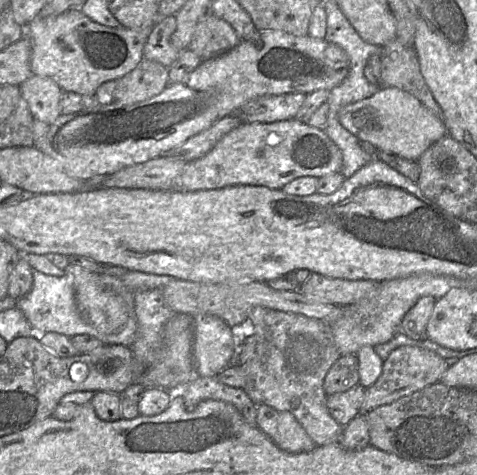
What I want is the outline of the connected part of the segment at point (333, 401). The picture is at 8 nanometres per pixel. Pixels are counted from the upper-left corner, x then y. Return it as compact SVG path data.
M354 386L347 391L328 395L326 405L330 415L343 428L361 413L365 388Z

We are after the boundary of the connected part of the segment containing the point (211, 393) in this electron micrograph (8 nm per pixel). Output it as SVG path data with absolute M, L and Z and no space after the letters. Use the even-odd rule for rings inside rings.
M198 376L181 388L179 392L182 394L188 410L193 410L201 401L207 399L227 402L239 411L254 404L242 388L225 385L216 377Z

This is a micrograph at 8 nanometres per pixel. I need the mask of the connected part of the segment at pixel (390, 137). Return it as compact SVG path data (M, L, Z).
M381 87L370 97L343 106L338 119L360 141L371 143L377 150L414 161L447 134L443 117L435 115L412 94L395 87Z

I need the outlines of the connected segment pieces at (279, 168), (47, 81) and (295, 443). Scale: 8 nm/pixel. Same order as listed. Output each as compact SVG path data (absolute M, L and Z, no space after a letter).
M294 119L242 123L224 135L206 155L187 162L177 190L194 192L233 185L281 189L296 178L320 178L341 172L341 167L341 151L323 130Z
M31 75L19 86L34 120L50 126L61 114L61 88L50 78Z
M256 405L256 426L279 448L290 453L311 451L316 444L298 420L288 411L279 411L268 405Z

